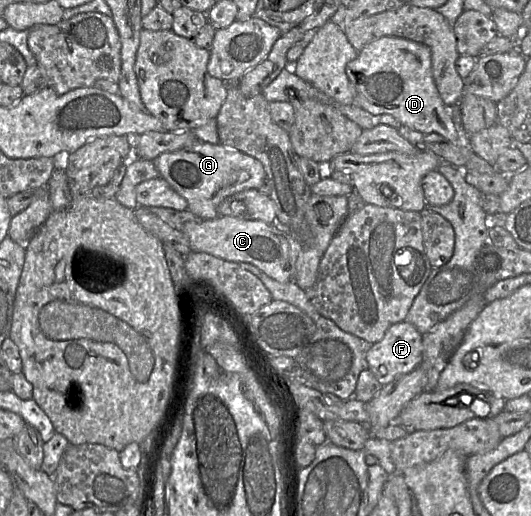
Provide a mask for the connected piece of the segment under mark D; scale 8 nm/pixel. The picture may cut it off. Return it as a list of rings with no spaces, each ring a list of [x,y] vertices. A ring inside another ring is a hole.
[[[384,36],[367,44],[346,66],[354,88],[354,104],[366,111],[390,114],[401,125],[424,133],[437,133],[457,146],[468,145],[456,131],[451,117],[452,106],[446,106],[436,87],[431,50],[425,44],[403,37]]]

